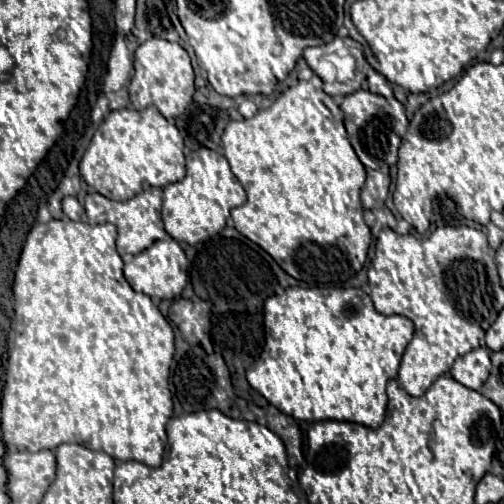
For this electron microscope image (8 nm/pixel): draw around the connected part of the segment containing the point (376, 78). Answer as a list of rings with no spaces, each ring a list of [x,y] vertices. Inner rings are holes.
[[[370,70],[366,76],[368,76],[368,87],[371,92],[380,94],[387,99],[393,97],[392,84],[383,75]]]

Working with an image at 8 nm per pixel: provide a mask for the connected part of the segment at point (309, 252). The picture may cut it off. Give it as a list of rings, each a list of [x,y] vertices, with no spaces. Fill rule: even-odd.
[[[303,57],[299,59],[289,75],[288,80],[278,83],[274,96],[256,95],[246,97],[238,110],[242,115],[242,119],[250,120],[240,120],[240,122],[230,120],[226,124],[226,128],[224,128],[224,134],[222,134],[224,156],[230,162],[230,168],[232,168],[234,176],[240,180],[240,184],[244,186],[244,190],[248,194],[246,204],[242,204],[240,208],[232,208],[232,220],[234,220],[234,226],[236,226],[236,230],[240,234],[244,234],[248,240],[252,240],[262,250],[266,250],[280,264],[280,268],[284,272],[288,272],[292,278],[302,280],[308,286],[318,286],[318,284],[342,286],[348,278],[352,278],[362,268],[362,264],[366,262],[368,246],[370,246],[370,228],[364,224],[364,218],[362,218],[362,202],[360,202],[360,188],[362,188],[362,184],[366,180],[366,170],[364,170],[362,162],[358,160],[354,148],[348,142],[340,107],[334,102],[331,96],[322,90],[321,79],[314,74]]]

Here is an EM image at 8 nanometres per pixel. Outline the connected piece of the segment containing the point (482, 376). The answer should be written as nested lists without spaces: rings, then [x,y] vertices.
[[[479,347],[467,353],[466,356],[456,358],[454,366],[450,368],[450,374],[460,384],[472,390],[480,390],[486,378],[489,377],[491,368],[490,351],[487,348]]]

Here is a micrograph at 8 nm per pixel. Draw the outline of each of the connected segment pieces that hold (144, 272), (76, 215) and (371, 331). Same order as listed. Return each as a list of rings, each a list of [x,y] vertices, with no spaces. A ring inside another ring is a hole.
[[[168,234],[164,240],[154,242],[150,248],[146,248],[140,254],[124,254],[120,258],[122,258],[122,264],[124,264],[122,274],[136,292],[144,292],[148,296],[156,296],[156,298],[162,298],[162,300],[164,298],[174,300],[176,296],[180,296],[180,292],[186,286],[186,280],[188,280],[186,254],[179,243]]]
[[[66,196],[62,200],[62,210],[70,220],[84,220],[84,208],[74,196]]]
[[[290,286],[282,296],[272,296],[264,304],[266,346],[246,376],[270,404],[296,420],[346,420],[378,428],[386,414],[386,382],[396,378],[404,348],[412,340],[414,324],[406,316],[384,316],[376,312],[366,292],[358,288],[298,288]]]

